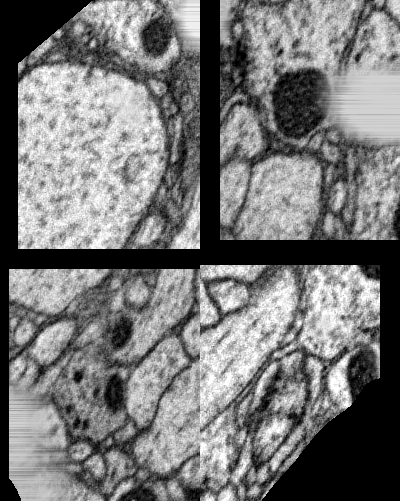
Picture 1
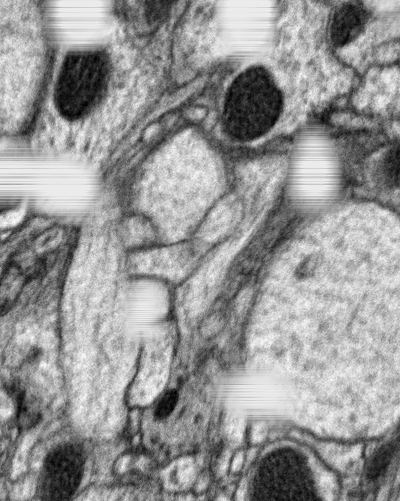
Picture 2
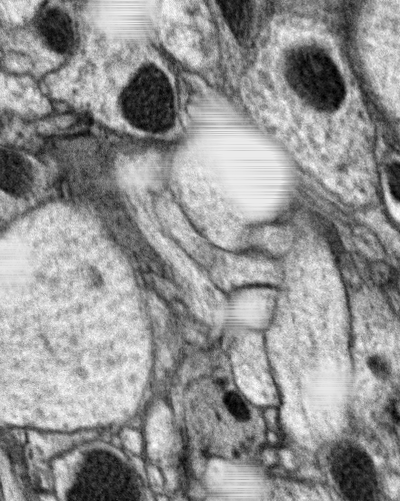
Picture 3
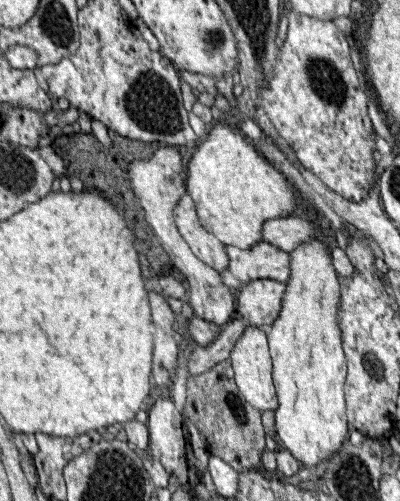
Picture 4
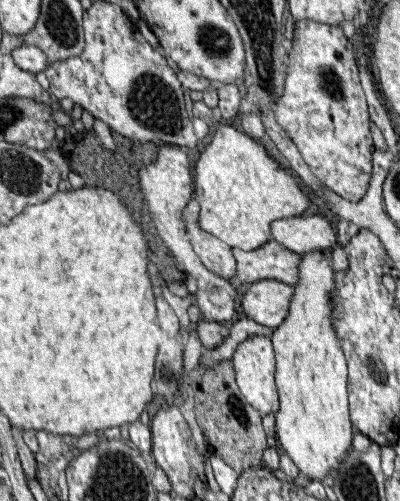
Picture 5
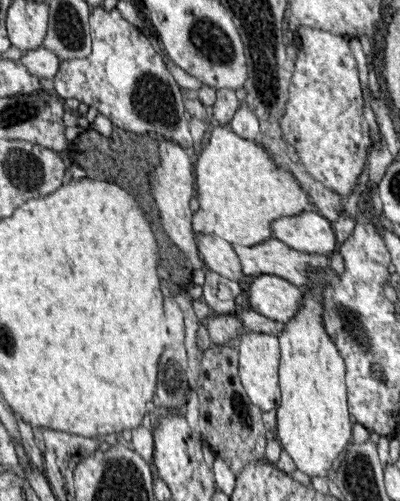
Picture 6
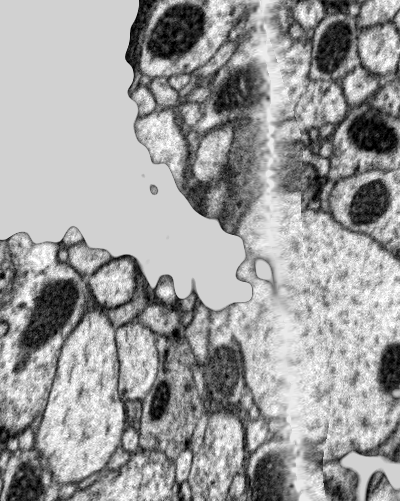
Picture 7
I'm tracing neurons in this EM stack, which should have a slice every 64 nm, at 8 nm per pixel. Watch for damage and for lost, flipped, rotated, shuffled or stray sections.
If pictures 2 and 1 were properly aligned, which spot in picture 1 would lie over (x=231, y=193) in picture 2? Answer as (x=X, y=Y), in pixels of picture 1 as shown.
(x=249, y=174)

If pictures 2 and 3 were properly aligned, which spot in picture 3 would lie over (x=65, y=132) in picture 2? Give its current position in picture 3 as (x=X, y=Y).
(x=335, y=123)

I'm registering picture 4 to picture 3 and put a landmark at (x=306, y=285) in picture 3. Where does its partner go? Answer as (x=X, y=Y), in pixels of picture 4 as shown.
(x=303, y=278)

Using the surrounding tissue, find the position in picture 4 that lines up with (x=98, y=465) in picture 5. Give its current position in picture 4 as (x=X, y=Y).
(x=98, y=465)

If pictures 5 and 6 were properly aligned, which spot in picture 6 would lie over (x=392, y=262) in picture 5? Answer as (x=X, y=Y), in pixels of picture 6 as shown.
(x=388, y=267)

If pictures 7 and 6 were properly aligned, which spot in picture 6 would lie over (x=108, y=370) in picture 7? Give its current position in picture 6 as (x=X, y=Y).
(x=292, y=382)

